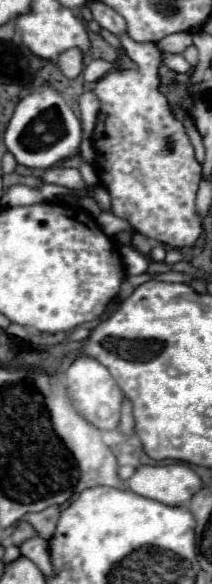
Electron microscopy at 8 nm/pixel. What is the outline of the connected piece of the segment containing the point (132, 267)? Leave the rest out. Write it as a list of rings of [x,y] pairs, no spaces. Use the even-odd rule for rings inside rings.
[[[121,246],[119,248],[119,254],[123,258],[123,264],[127,268],[127,274],[145,274],[147,272],[147,266],[149,266],[149,260],[135,252],[131,246]]]

